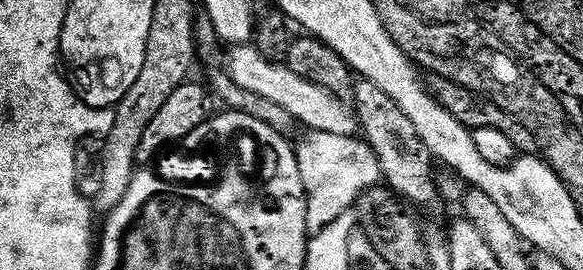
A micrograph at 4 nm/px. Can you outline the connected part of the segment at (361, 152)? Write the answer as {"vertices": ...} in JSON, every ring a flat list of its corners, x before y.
{"vertices":[[309,131,306,139,296,140,295,150,299,173,305,186,307,201,307,229,315,236,335,217,356,208,357,198,369,187,382,182,381,166,371,145,361,137,335,137,335,133]]}

